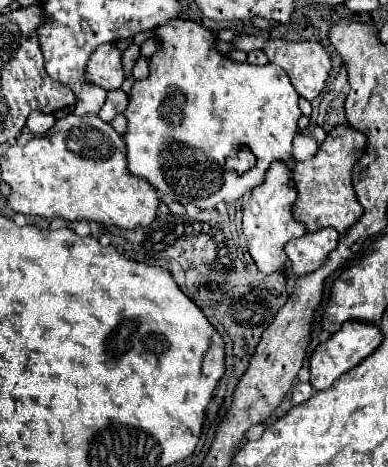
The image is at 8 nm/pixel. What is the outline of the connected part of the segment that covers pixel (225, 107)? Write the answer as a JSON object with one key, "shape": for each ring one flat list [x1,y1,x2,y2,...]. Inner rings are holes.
{"shape":[[182,18,170,20,156,28,156,38,162,40,164,48,150,58,150,76,134,84,130,104,124,112,128,120,128,130,124,134,128,170,134,176,146,178,162,196,184,206,194,204,202,210,212,210,220,202,232,204,248,190,262,184,270,162,292,154,292,138,298,132,298,118,302,114,298,108,298,92,282,68,274,64,238,64,214,50,212,34,194,22],[240,144,250,146,258,156,256,168,242,176,224,170,224,158,236,152]]}

